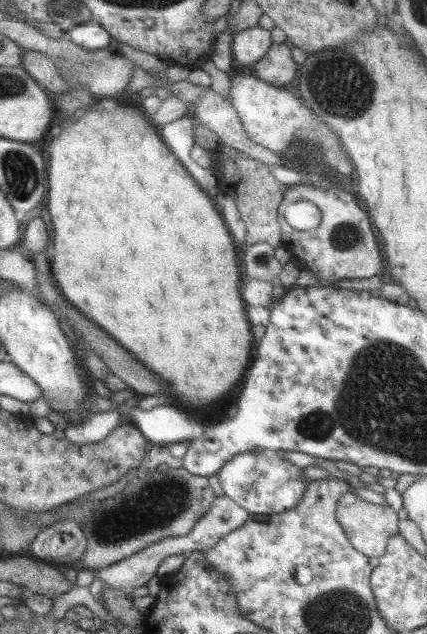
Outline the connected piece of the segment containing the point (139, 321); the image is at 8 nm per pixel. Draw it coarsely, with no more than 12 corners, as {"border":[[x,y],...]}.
{"border":[[139,105],[46,146],[64,298],[176,405],[252,346],[213,199]]}

